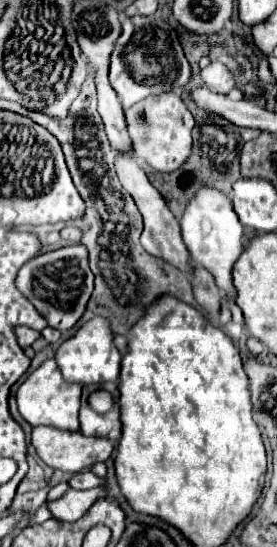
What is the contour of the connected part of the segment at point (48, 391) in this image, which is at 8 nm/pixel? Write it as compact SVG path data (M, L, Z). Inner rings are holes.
M46 359L32 375L28 375L28 379L20 385L16 401L18 401L18 409L20 415L30 423L30 425L52 425L58 429L66 429L66 431L78 431L80 423L78 423L78 409L80 409L80 393L82 393L82 385L78 383L70 383L62 377L58 365L54 359Z

